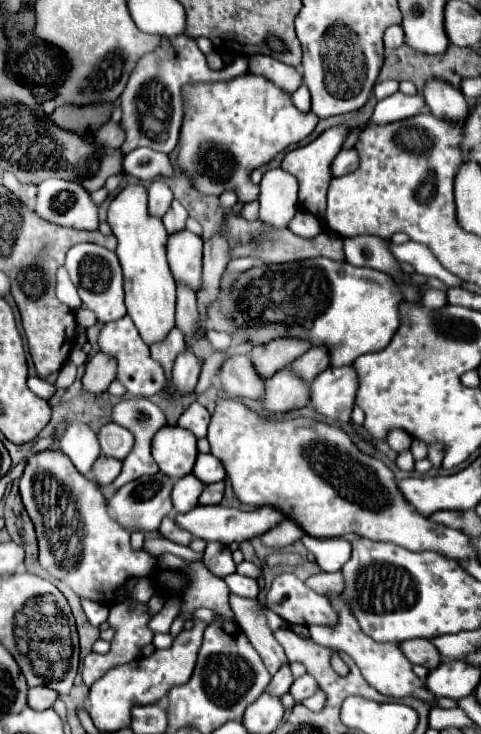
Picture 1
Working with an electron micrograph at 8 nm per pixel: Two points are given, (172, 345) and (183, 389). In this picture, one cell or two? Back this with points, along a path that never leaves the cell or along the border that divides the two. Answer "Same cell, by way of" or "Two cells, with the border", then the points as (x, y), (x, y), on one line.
Two cells, with the border (168, 383), (171, 383), (173, 366), (176, 362), (176, 359), (178, 358), (178, 355), (181, 355), (187, 348)

